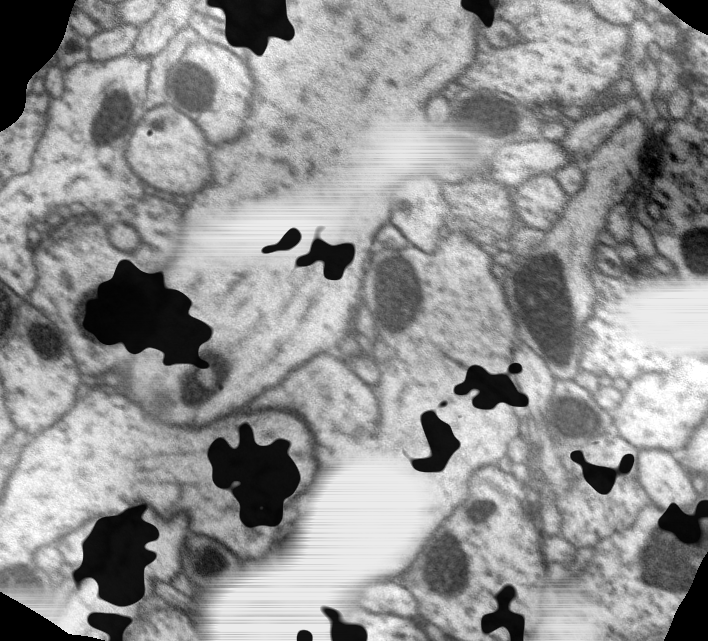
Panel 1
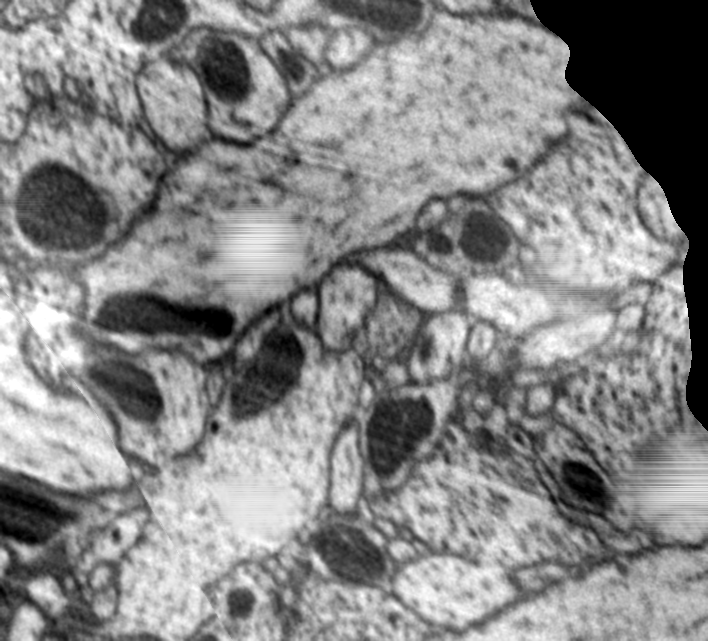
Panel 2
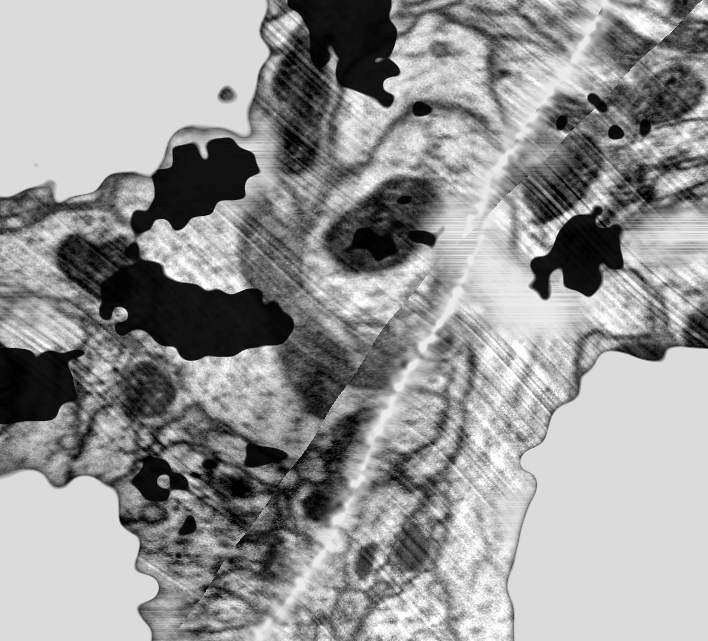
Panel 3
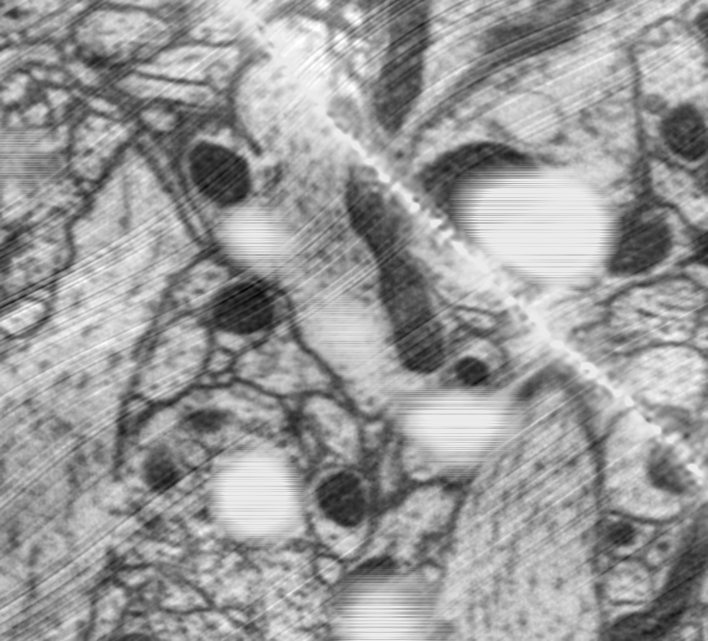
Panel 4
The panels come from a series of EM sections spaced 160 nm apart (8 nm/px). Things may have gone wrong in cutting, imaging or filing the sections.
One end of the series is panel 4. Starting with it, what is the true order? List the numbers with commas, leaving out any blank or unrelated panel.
4, 3, 2, 1

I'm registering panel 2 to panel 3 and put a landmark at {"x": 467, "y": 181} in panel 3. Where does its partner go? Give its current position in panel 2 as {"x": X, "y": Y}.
{"x": 50, "y": 295}

